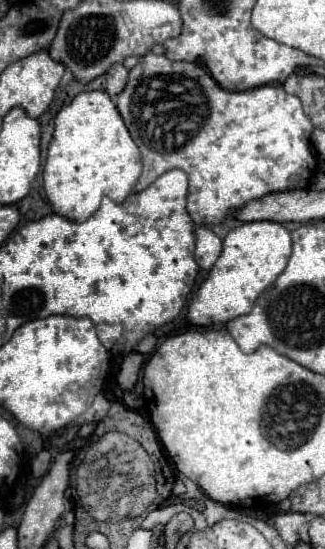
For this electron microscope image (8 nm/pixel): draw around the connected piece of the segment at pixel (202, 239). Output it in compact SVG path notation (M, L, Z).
M197 227L195 233L197 233L195 259L197 259L199 267L203 267L203 269L209 271L209 269L215 265L217 257L221 255L223 243L221 243L221 239L219 239L213 231L209 231L209 229L205 229L205 227Z

